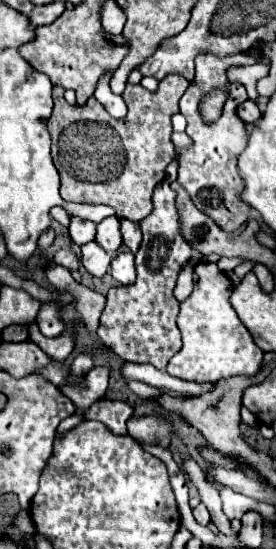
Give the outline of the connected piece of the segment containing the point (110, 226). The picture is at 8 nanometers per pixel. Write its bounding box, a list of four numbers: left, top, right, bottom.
[96,216,122,252]

